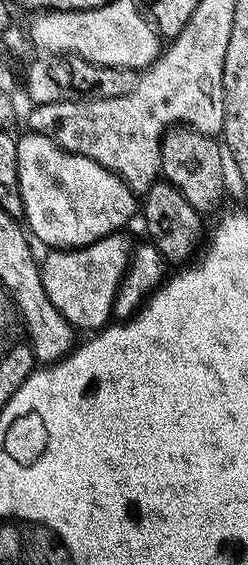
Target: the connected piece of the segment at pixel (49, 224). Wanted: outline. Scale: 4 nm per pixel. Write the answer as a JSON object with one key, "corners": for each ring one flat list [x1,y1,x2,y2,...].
{"corners":[[24,133,24,136,20,135,17,138,16,143,17,179,24,206,22,219,31,238,37,244,38,242,45,243,48,249,85,247,102,237,117,234,135,215,137,218,138,196,136,192,131,191,113,171,98,165,98,161,90,161,90,157,63,151,53,139,45,135]]}

